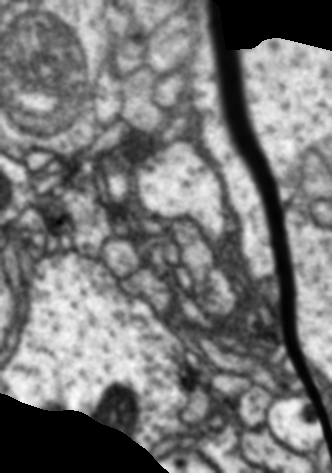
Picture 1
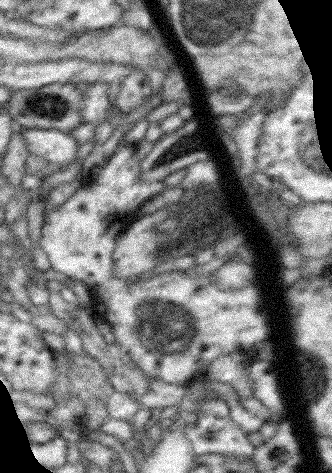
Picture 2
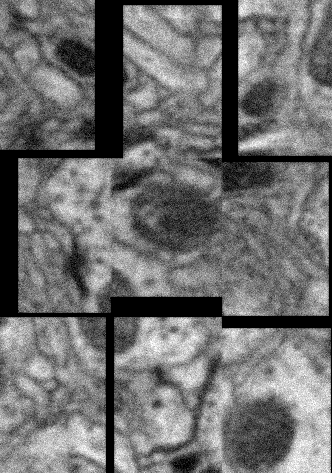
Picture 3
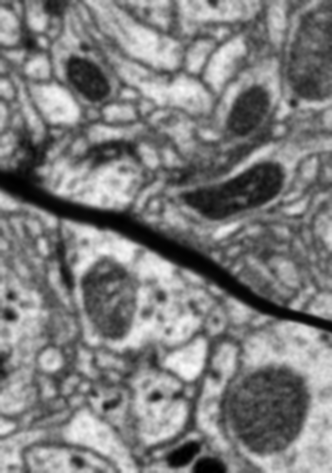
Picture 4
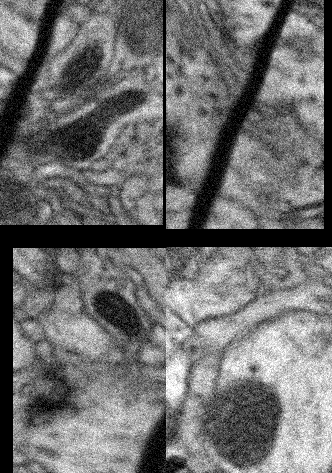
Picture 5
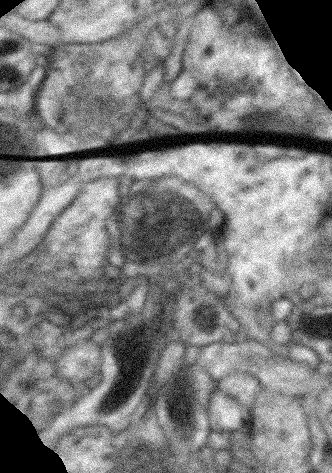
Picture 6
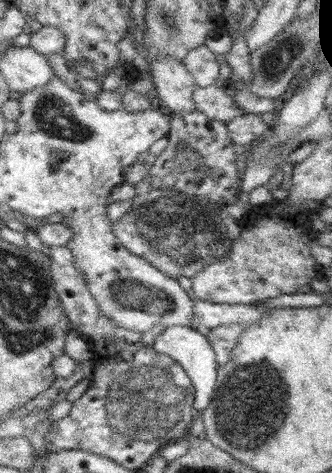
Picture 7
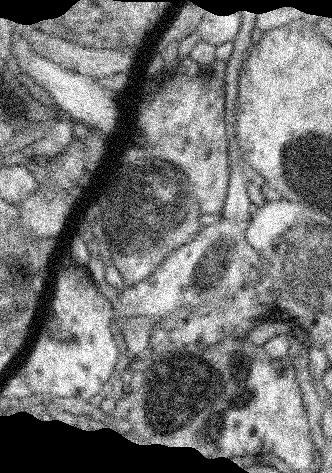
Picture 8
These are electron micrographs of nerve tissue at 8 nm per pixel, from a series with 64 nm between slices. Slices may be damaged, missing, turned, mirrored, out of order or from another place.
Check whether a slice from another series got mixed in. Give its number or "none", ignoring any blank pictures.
1

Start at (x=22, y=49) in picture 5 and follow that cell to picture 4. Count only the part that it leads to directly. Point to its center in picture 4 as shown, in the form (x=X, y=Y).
(x=139, y=43)

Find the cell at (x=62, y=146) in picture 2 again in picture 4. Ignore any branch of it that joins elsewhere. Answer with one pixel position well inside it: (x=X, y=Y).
(x=55, y=103)

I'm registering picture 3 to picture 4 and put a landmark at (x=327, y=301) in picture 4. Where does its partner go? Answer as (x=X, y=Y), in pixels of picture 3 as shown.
(x=322, y=293)

